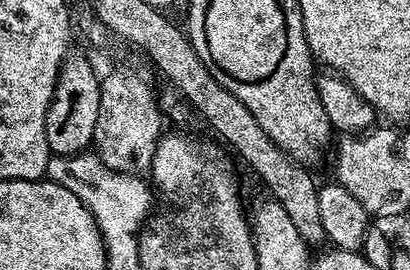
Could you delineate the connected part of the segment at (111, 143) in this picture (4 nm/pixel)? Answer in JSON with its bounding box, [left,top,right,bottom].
[92,66,165,175]

